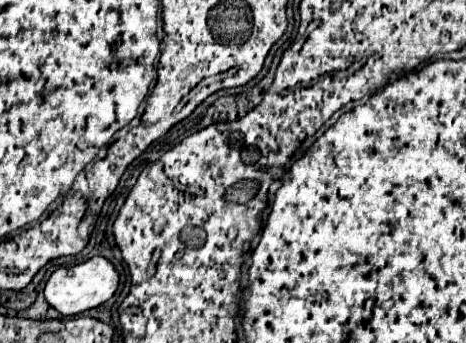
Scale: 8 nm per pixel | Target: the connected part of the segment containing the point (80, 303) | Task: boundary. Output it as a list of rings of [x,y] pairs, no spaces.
[[[94,256],[88,262],[72,266],[72,274],[68,268],[54,270],[46,282],[44,296],[48,304],[54,310],[58,310],[62,316],[74,316],[74,314],[82,314],[90,308],[104,304],[116,292],[116,288],[118,288],[118,272],[114,270],[112,262],[106,260],[104,256]]]

